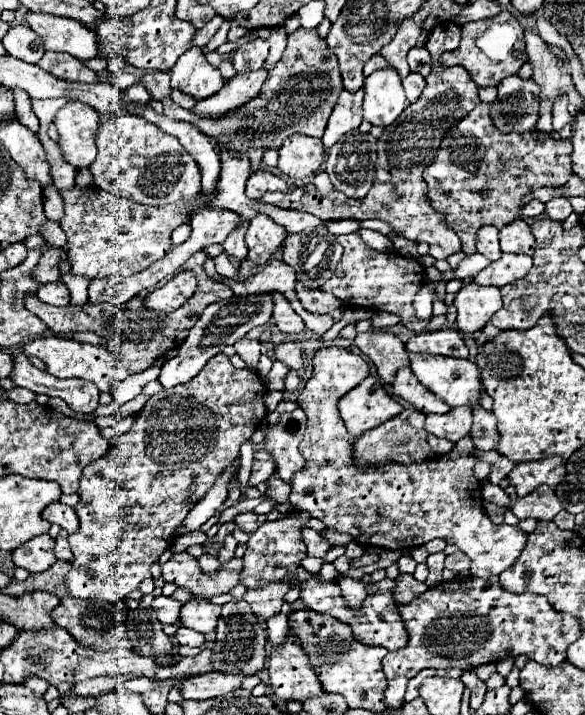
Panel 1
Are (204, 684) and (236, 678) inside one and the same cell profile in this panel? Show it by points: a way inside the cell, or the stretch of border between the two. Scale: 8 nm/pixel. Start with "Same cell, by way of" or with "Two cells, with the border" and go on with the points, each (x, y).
Same cell, by way of (220, 683)

